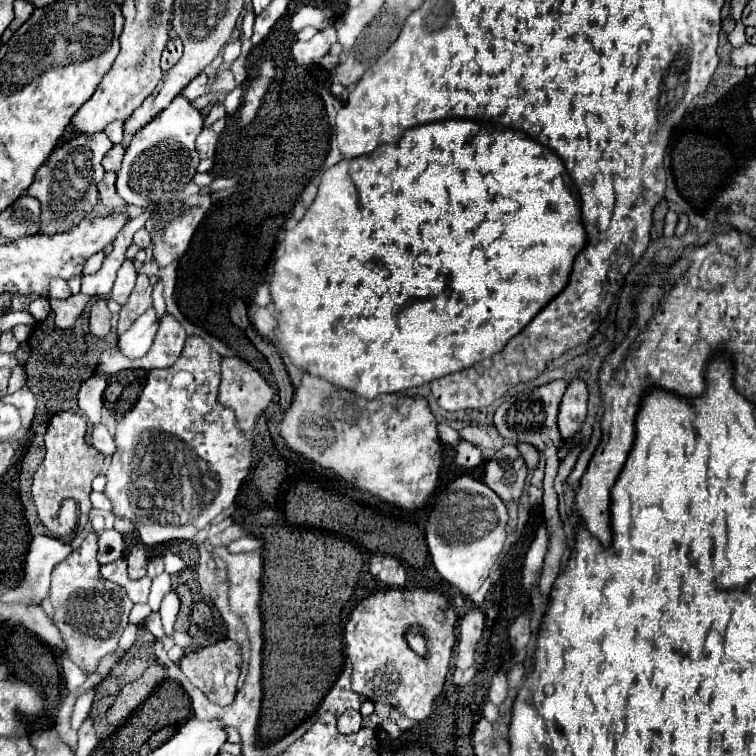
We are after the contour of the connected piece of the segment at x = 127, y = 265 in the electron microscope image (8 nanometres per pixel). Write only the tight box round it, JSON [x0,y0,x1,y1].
[111,260,137,304]

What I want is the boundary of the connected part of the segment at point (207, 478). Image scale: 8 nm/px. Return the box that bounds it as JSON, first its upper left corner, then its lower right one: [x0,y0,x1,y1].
[105,336,253,546]

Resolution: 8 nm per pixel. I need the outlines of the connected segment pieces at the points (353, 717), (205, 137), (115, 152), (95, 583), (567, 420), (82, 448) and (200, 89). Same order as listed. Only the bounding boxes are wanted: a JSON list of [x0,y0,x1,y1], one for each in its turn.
[[337,710,363,734],[197,118,227,158],[103,146,125,172],[51,532,133,672],[559,380,587,438],[31,412,105,536],[183,74,209,100]]

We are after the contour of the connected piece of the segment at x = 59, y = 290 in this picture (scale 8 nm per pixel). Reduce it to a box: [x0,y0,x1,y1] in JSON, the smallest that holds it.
[49,278,71,298]

